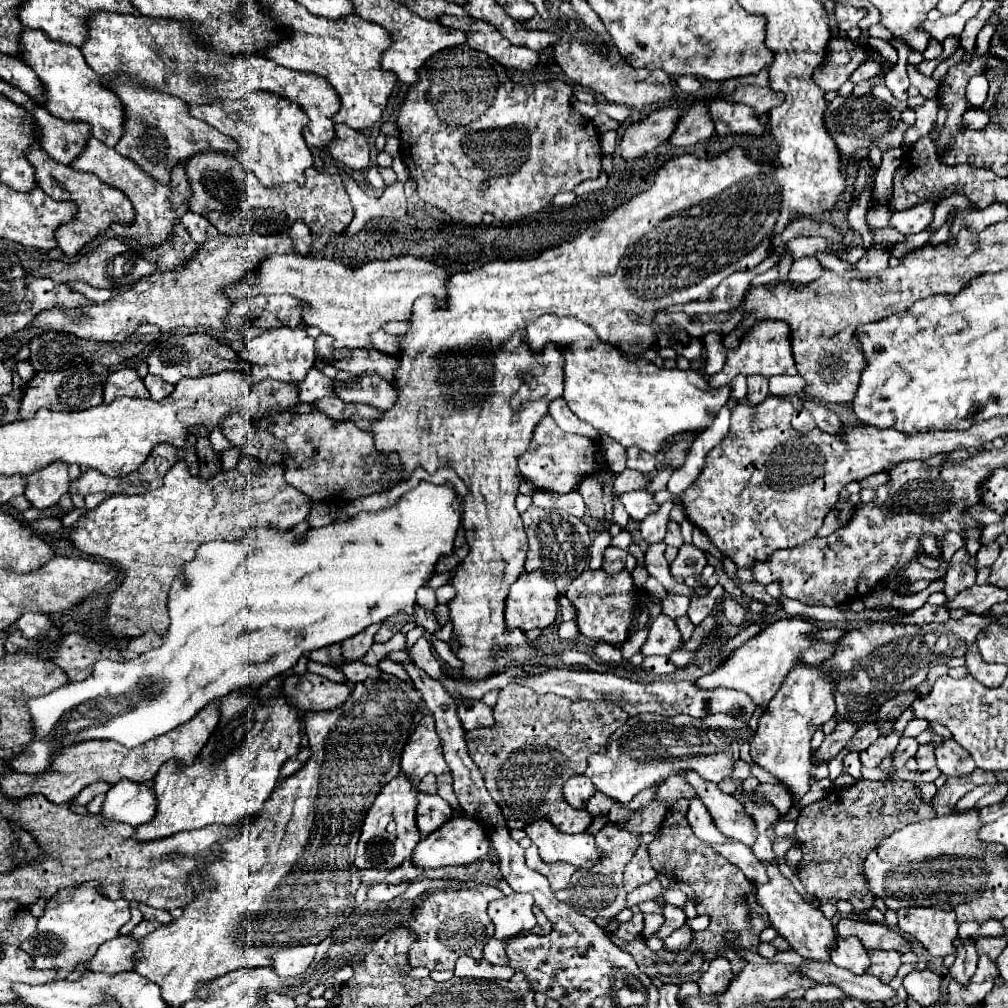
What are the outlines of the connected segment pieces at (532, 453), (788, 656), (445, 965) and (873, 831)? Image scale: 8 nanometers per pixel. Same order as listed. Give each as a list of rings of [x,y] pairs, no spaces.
[[[545,415],[541,423],[535,427],[533,441],[523,457],[519,457],[519,471],[521,475],[535,485],[535,489],[555,491],[555,493],[569,493],[581,477],[587,477],[591,473],[599,473],[605,469],[603,453],[597,443],[581,437],[581,435],[569,435],[553,423],[551,415]]]
[[[783,617],[775,623],[767,625],[757,637],[749,639],[743,647],[733,651],[729,659],[717,667],[713,673],[707,673],[697,679],[699,687],[727,687],[735,691],[745,691],[755,703],[769,703],[773,695],[779,691],[781,683],[785,681],[785,675],[789,675],[791,667],[797,663],[809,663],[819,665],[825,659],[829,659],[835,653],[835,647],[839,641],[825,641],[821,637],[813,637],[811,633],[819,631],[809,619],[805,617]]]
[[[475,885],[463,891],[437,891],[435,895],[429,895],[425,903],[415,907],[415,919],[405,923],[405,927],[411,927],[419,935],[417,945],[413,945],[413,949],[409,951],[411,967],[451,971],[461,955],[481,959],[485,943],[489,941],[489,937],[493,937],[493,921],[487,915],[487,905],[489,901],[501,897],[503,893],[497,887],[489,885]]]
[[[863,779],[845,789],[835,787],[827,797],[803,807],[799,813],[797,845],[803,851],[803,859],[797,865],[797,877],[807,893],[815,895],[821,903],[837,903],[845,899],[855,911],[865,911],[873,905],[873,895],[859,875],[867,853],[893,831],[933,815],[933,807],[921,803],[911,781],[881,783]]]

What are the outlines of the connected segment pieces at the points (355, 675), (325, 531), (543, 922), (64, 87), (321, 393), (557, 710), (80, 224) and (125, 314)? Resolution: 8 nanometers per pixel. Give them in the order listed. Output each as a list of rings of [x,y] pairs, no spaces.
[[[349,661],[341,667],[343,675],[353,681],[353,683],[359,683],[359,681],[365,681],[365,679],[375,679],[381,675],[381,669],[379,667],[371,667],[371,665],[363,665],[361,661]]]
[[[419,483],[415,489],[411,489],[407,495],[403,495],[393,507],[377,511],[377,513],[359,513],[357,517],[351,517],[343,523],[329,523],[325,527],[319,529],[307,529],[303,533],[295,533],[293,529],[289,531],[275,531],[271,527],[257,527],[251,529],[243,541],[211,541],[211,543],[203,543],[197,549],[197,555],[193,561],[185,563],[185,571],[181,579],[175,579],[169,591],[169,617],[171,617],[171,625],[169,631],[165,633],[165,641],[163,645],[141,653],[137,659],[129,659],[129,661],[121,661],[121,663],[113,663],[109,659],[101,659],[97,663],[93,663],[93,671],[91,675],[81,681],[81,683],[67,683],[43,697],[35,697],[35,699],[27,699],[27,709],[31,711],[31,723],[33,723],[33,739],[29,745],[21,747],[17,753],[13,753],[11,757],[5,757],[3,763],[5,767],[13,769],[13,771],[23,771],[25,775],[41,775],[45,771],[51,769],[51,761],[55,757],[55,749],[61,747],[69,747],[87,739],[109,739],[115,743],[121,743],[125,747],[137,747],[147,743],[149,739],[155,739],[159,735],[169,733],[171,729],[187,723],[197,711],[201,711],[207,703],[211,703],[217,697],[225,697],[231,691],[243,689],[243,687],[255,687],[255,685],[263,685],[269,679],[277,677],[279,673],[289,671],[291,667],[295,667],[297,659],[313,649],[319,647],[327,647],[339,641],[345,641],[357,633],[361,633],[365,627],[373,625],[373,623],[381,623],[391,615],[397,613],[405,613],[411,615],[413,613],[413,605],[415,605],[415,591],[419,587],[423,587],[427,583],[427,579],[433,575],[435,565],[439,561],[441,555],[451,555],[453,551],[453,541],[457,535],[461,523],[461,503],[455,495],[455,489],[451,485],[431,485],[431,483]]]
[[[535,905],[533,907],[533,913],[535,913],[535,917],[537,917],[537,925],[529,931],[529,933],[535,933],[535,935],[545,935],[545,933],[549,933],[551,931],[551,923],[549,923],[549,919],[541,913],[541,909]]]
[[[23,27],[23,31],[19,33],[19,47],[21,47],[21,59],[37,73],[37,77],[43,83],[45,101],[41,103],[41,107],[45,107],[51,115],[59,119],[67,119],[67,121],[75,119],[89,123],[93,133],[99,133],[95,137],[107,143],[109,147],[113,147],[121,137],[123,105],[119,97],[113,95],[113,91],[109,91],[99,83],[95,71],[83,59],[81,49],[75,45],[49,41],[43,31],[37,29],[29,31],[27,27]]]
[[[311,369],[309,375],[305,377],[305,381],[301,381],[297,385],[299,389],[299,401],[301,403],[311,403],[315,399],[321,399],[321,397],[329,397],[333,395],[333,381],[329,377],[325,377],[321,371],[317,369]]]
[[[509,683],[499,691],[499,699],[495,705],[495,725],[485,729],[473,729],[467,731],[467,747],[471,759],[477,763],[485,777],[485,785],[493,797],[493,801],[499,805],[505,819],[519,819],[523,823],[531,823],[533,819],[547,819],[551,821],[559,831],[563,833],[583,833],[591,817],[585,811],[577,811],[561,799],[561,787],[565,779],[575,777],[577,773],[583,773],[587,767],[587,757],[591,753],[599,753],[601,747],[607,745],[611,733],[615,733],[623,723],[629,719],[629,715],[617,707],[611,701],[571,701],[553,693],[539,695],[531,691],[529,687],[521,687],[515,683]]]
[[[29,147],[27,151],[27,159],[35,169],[35,181],[37,185],[53,199],[63,199],[63,201],[73,201],[77,205],[77,215],[65,223],[63,227],[59,227],[55,231],[55,239],[57,245],[63,249],[65,255],[73,257],[77,255],[85,243],[89,243],[95,235],[99,235],[101,231],[105,231],[111,223],[129,223],[133,219],[133,207],[131,201],[125,197],[123,191],[109,187],[107,183],[101,183],[93,173],[85,173],[85,171],[73,171],[73,167],[69,165],[61,165],[57,161],[53,161],[43,149],[39,147]]]
[[[297,221],[291,229],[287,229],[285,235],[259,235],[259,233],[247,233],[239,237],[217,235],[215,239],[201,243],[199,249],[193,253],[193,257],[181,267],[173,271],[155,271],[153,275],[139,279],[127,291],[119,293],[117,297],[105,303],[87,303],[73,309],[53,307],[49,311],[41,311],[33,319],[33,323],[7,337],[7,341],[11,345],[29,343],[35,339],[33,329],[39,329],[39,335],[55,331],[55,333],[73,333],[79,339],[91,341],[123,341],[145,323],[153,323],[161,331],[171,331],[177,327],[211,325],[213,329],[227,335],[227,339],[237,341],[241,339],[239,333],[225,329],[225,317],[231,301],[223,295],[223,287],[241,279],[241,275],[245,275],[247,271],[253,271],[257,263],[271,253],[305,251],[307,255],[309,247],[311,247],[311,231],[303,221]]]

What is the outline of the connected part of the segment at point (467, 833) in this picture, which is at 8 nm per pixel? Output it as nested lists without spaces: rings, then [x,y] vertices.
[[[457,815],[453,819],[449,819],[447,823],[443,823],[437,831],[429,833],[427,837],[423,837],[417,845],[417,849],[413,851],[413,865],[419,869],[441,869],[441,867],[449,867],[449,865],[469,865],[475,863],[479,859],[483,859],[489,851],[489,839],[483,831],[483,827],[479,827],[479,823],[469,817],[469,815]]]

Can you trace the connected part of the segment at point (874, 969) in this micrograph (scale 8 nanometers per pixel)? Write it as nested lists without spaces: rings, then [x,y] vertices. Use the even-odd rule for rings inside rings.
[[[869,951],[871,957],[871,967],[867,969],[869,975],[879,977],[883,983],[889,983],[899,967],[901,967],[901,955],[897,951]]]

